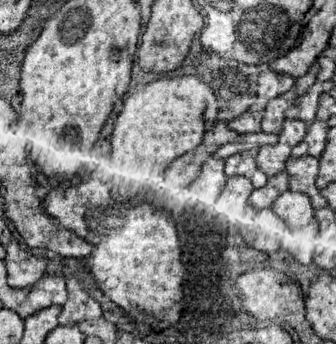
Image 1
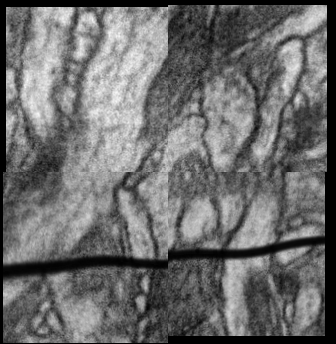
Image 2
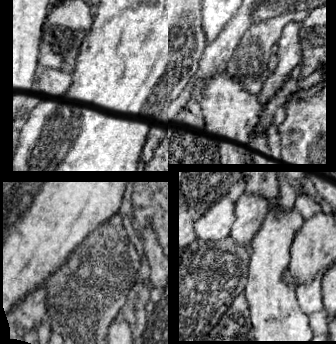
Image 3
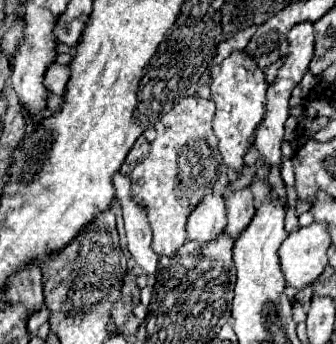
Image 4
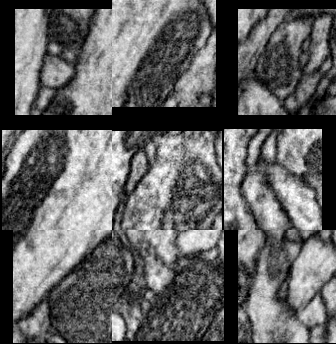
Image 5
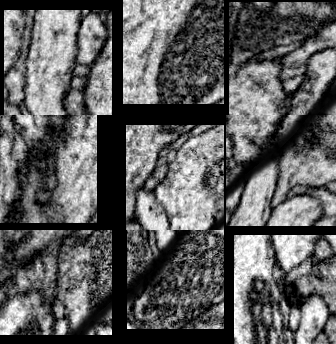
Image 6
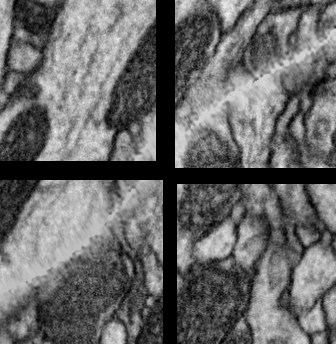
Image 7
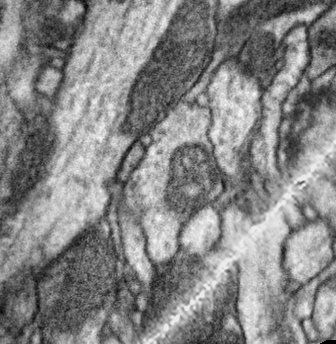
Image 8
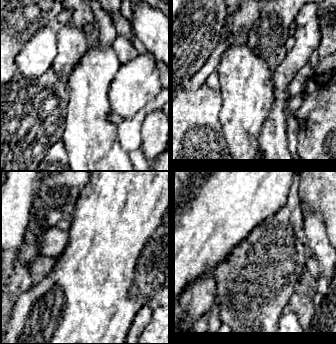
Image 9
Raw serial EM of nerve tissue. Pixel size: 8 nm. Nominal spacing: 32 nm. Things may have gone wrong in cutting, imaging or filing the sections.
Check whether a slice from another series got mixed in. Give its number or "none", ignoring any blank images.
1

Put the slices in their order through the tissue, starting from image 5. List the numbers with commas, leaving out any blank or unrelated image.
5, 7, 3, 9, 8, 4, 2, 6

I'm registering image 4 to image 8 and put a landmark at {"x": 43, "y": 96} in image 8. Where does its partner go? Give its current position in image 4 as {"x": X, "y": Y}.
{"x": 49, "y": 90}

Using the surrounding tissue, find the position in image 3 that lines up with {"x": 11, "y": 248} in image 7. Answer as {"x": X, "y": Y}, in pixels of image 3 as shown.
{"x": 31, "y": 228}

